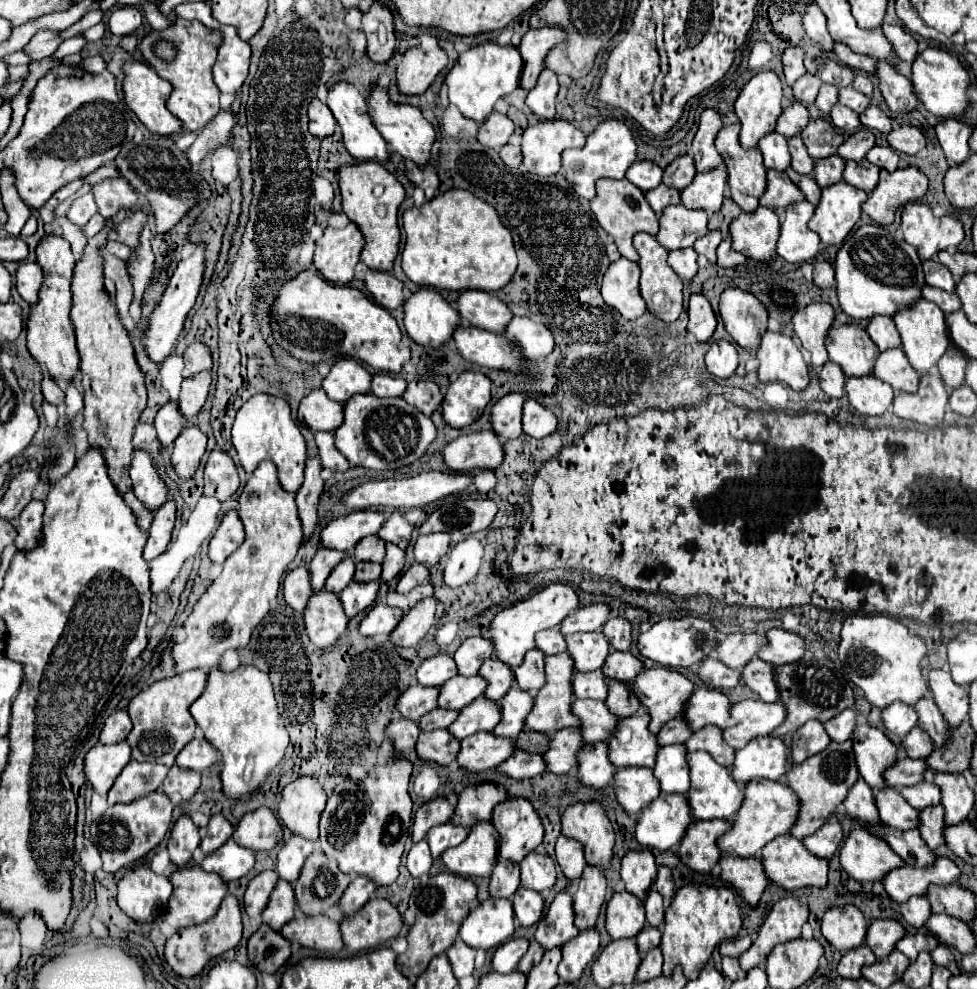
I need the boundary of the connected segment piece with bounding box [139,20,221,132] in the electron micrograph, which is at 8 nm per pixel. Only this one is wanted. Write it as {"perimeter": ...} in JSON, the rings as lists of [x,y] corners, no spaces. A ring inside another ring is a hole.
{"perimeter":[[[177,20],[175,26],[163,32],[153,30],[139,46],[145,62],[149,62],[161,78],[167,78],[167,82],[171,82],[173,92],[167,100],[167,108],[173,116],[181,120],[185,130],[193,130],[193,132],[201,130],[219,112],[219,88],[215,88],[213,76],[211,76],[211,66],[215,64],[215,58],[217,58],[219,38],[221,38],[219,31],[211,31],[197,20]],[[159,40],[167,40],[177,48],[177,54],[173,60],[161,60],[153,52],[153,44]]]}

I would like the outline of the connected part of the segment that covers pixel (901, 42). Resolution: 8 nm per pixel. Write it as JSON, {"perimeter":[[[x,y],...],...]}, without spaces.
{"perimeter":[[[883,24],[883,34],[887,36],[889,42],[893,42],[893,48],[897,52],[897,56],[903,60],[905,68],[909,68],[915,60],[915,56],[919,54],[919,44],[917,40],[911,36],[911,32],[907,32],[901,26],[891,26],[891,24]]]}

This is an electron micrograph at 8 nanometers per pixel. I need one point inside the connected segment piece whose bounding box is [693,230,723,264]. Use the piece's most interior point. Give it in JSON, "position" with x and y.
{"position":[708,244]}

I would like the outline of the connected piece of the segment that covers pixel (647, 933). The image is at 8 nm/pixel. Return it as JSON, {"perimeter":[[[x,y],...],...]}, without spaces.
{"perimeter":[[[645,926],[645,928],[637,934],[635,942],[637,942],[637,948],[639,948],[641,956],[645,956],[651,948],[659,946],[659,942],[661,942],[661,932],[659,932],[657,928],[653,928],[653,926]]]}

